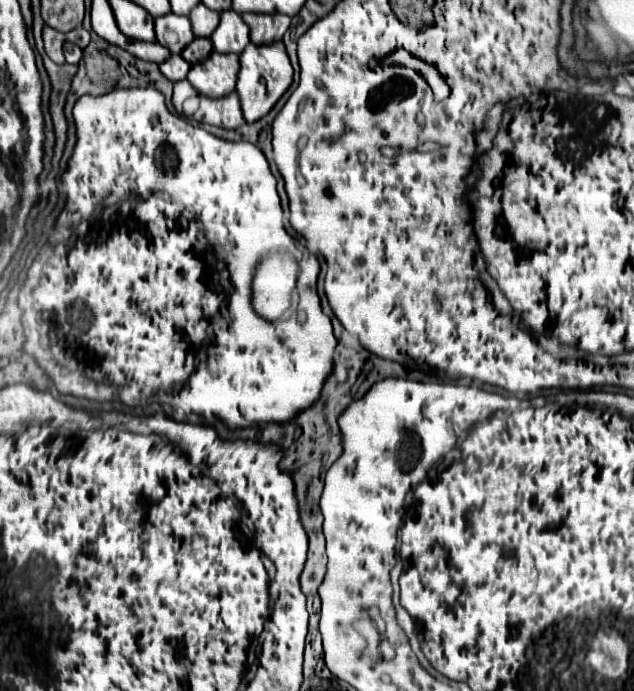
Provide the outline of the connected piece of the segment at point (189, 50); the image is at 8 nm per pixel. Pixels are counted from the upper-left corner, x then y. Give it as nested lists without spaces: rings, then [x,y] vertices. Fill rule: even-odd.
[[[194,38],[182,52],[182,58],[190,64],[196,64],[196,62],[202,62],[204,58],[208,58],[212,54],[214,46],[210,42],[210,38]]]

